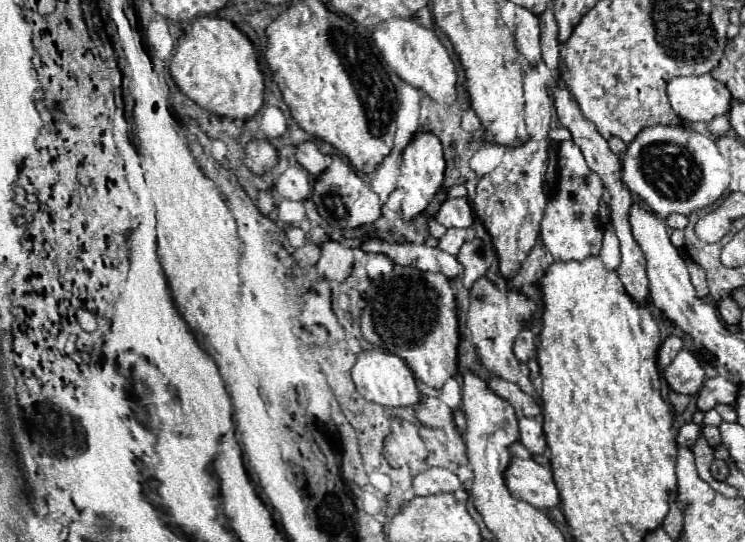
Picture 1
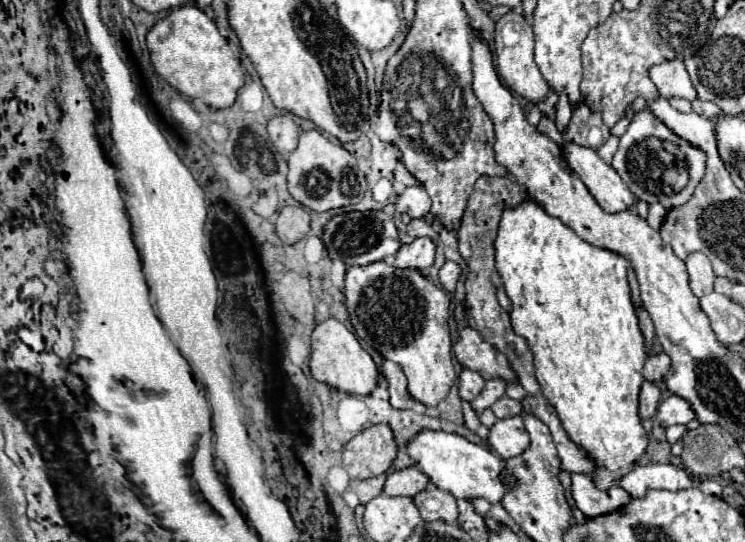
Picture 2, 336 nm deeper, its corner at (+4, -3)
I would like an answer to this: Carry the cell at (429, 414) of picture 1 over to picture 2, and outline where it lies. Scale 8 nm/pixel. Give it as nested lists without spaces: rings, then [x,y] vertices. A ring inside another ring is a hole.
[[[383,361],[381,373],[389,381],[389,403],[395,409],[413,409],[415,399],[407,391],[407,379],[399,365],[395,365],[393,361]]]

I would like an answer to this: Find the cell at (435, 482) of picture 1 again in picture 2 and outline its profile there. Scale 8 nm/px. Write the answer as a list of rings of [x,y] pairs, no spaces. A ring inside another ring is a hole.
[[[405,467],[405,469],[391,471],[387,475],[383,493],[391,495],[391,497],[413,497],[415,493],[423,491],[427,487],[427,483],[429,483],[429,479],[423,471],[419,471],[417,467]]]

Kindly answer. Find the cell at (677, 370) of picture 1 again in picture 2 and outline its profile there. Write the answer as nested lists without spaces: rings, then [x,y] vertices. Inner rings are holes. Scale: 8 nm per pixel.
[[[643,381],[641,393],[639,393],[639,417],[641,419],[651,419],[657,411],[659,399],[661,399],[659,387],[651,381]]]

